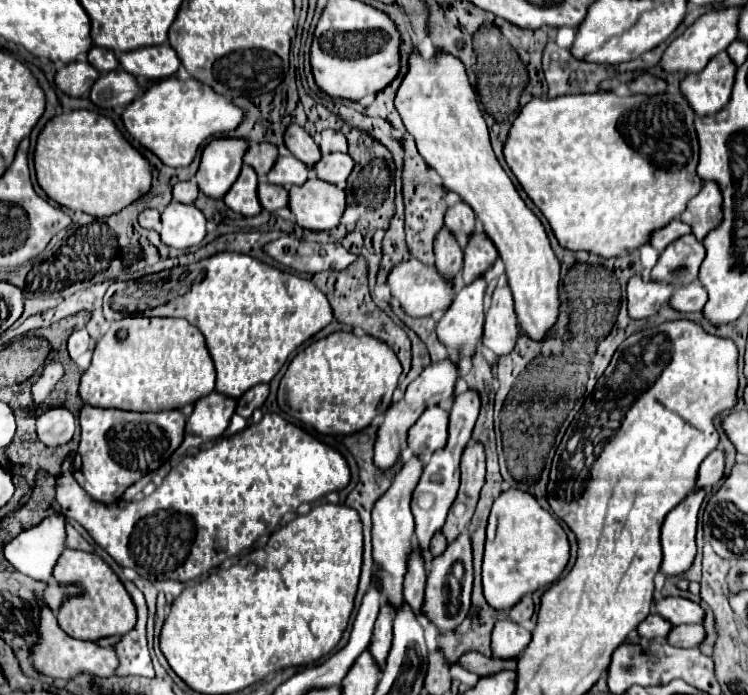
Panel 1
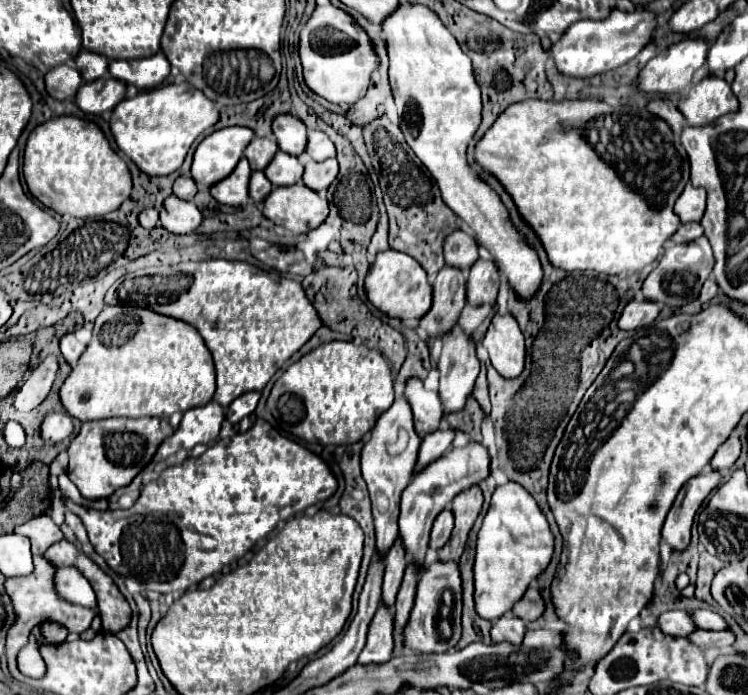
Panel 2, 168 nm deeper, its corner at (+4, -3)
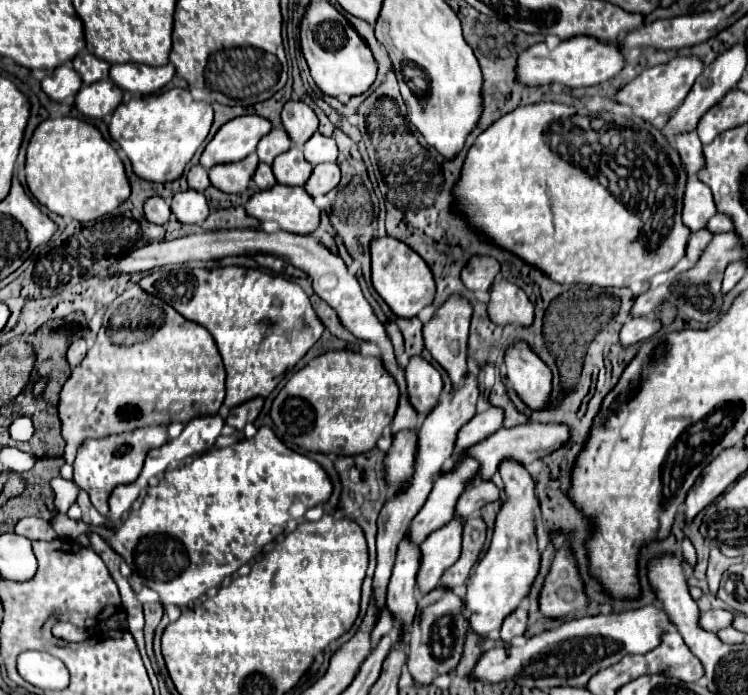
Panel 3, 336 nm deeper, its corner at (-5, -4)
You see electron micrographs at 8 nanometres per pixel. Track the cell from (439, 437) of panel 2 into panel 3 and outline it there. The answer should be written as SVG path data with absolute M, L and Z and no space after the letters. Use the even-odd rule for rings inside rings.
M488 408L486 412L476 414L472 420L468 420L468 424L460 428L460 434L456 434L458 450L466 450L476 442L488 438L498 428L502 428L502 418L504 412L500 408Z

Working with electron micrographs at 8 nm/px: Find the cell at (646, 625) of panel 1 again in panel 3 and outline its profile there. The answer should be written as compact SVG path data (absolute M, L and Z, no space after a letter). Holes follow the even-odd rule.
M708 610L700 616L700 628L708 632L718 632L730 626L730 622L732 622L732 614L728 610Z

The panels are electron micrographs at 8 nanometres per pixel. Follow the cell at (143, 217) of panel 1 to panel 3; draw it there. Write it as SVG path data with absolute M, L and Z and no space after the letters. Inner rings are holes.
M154 196L144 204L144 214L146 220L152 224L166 224L170 218L170 206L166 204L166 200Z

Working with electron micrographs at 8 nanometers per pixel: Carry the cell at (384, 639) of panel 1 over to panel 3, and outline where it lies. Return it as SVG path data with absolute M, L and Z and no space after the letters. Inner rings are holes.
M464 458L462 464L454 472L440 474L440 478L434 482L434 488L432 488L426 504L412 518L410 528L408 528L408 538L412 538L412 542L416 542L416 546L420 546L432 530L438 530L440 526L444 526L444 522L452 520L456 500L462 494L462 490L466 488L466 482L470 478L474 478L476 470L478 470L476 460Z

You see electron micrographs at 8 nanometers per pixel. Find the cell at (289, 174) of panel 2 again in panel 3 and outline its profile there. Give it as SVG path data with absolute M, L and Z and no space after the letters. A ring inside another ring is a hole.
M292 146L288 152L280 154L274 164L272 164L272 172L278 180L278 184L286 184L286 186L304 186L306 180L312 174L312 164L306 162L302 148Z

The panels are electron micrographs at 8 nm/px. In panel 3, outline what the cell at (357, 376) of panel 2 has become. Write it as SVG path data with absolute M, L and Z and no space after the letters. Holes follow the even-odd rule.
M330 350L310 360L300 372L296 372L284 386L284 394L278 394L272 404L272 420L276 434L284 444L296 444L308 452L356 456L372 450L382 436L384 428L392 422L400 398L396 380L384 368L380 358L362 356L352 350Z

